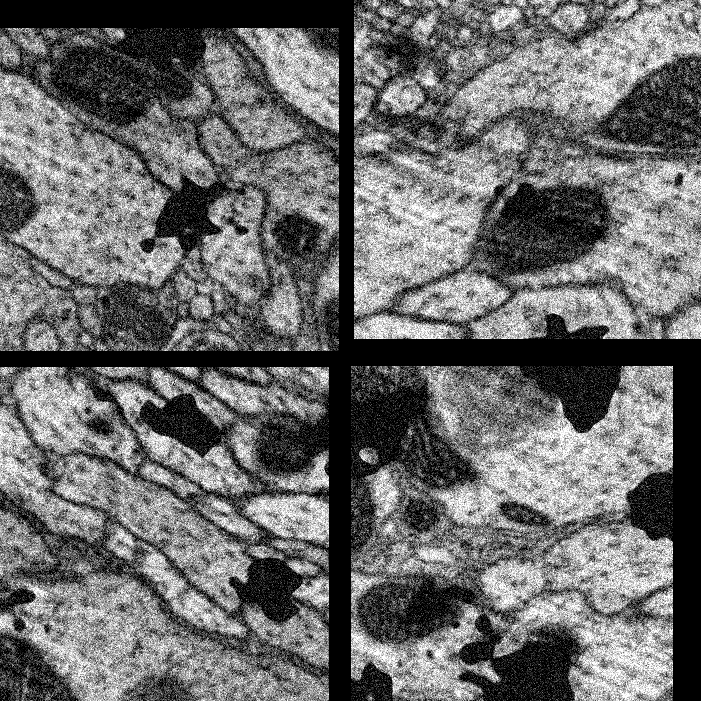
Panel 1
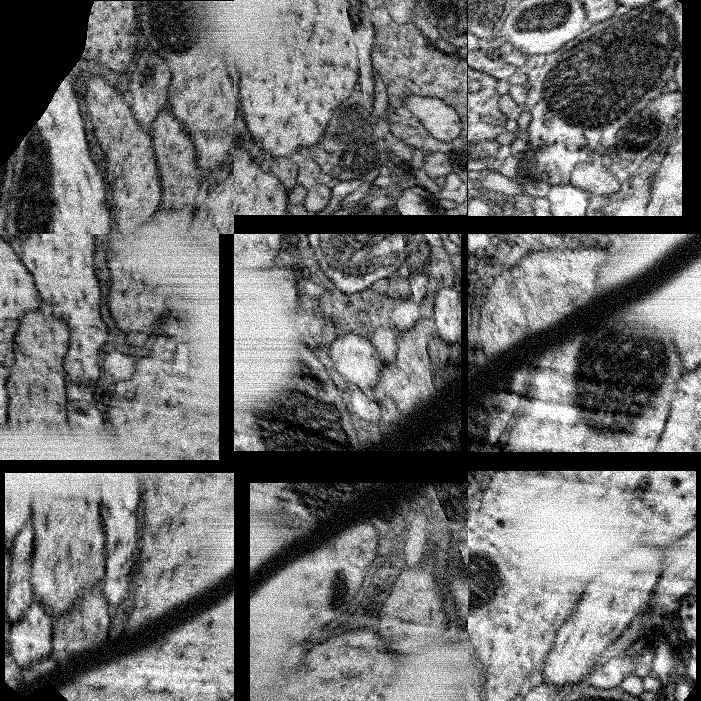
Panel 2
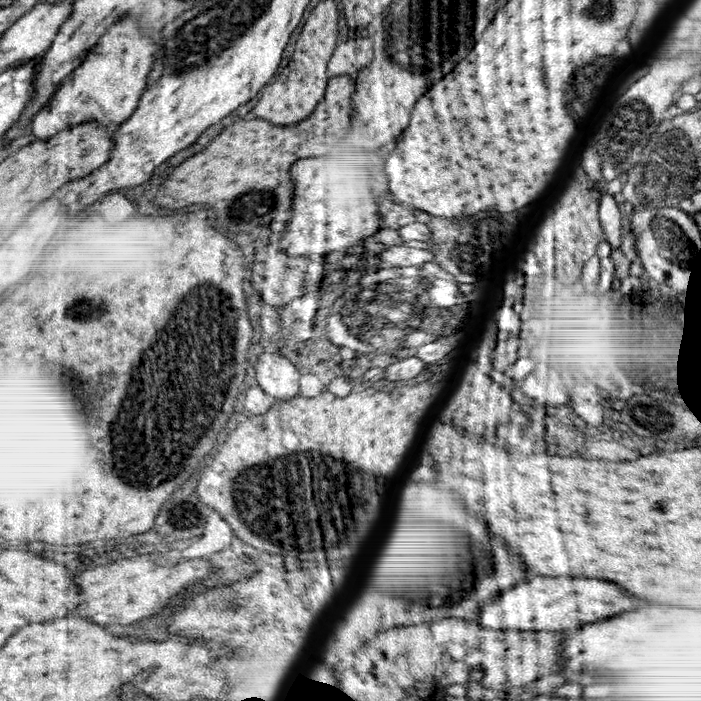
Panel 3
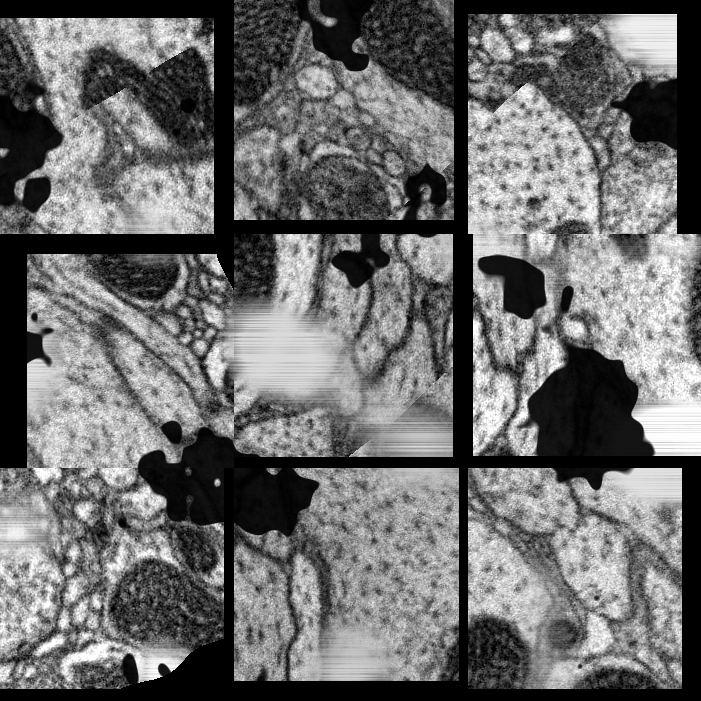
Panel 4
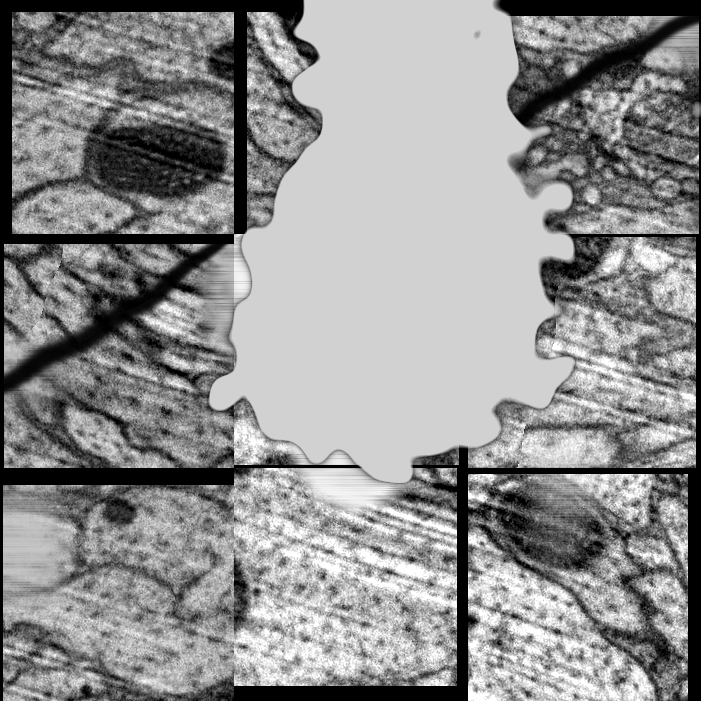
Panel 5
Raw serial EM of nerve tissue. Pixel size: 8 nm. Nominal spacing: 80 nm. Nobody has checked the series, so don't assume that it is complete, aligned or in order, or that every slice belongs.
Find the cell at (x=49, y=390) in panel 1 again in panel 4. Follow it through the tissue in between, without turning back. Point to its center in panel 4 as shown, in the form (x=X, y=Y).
(x=482, y=401)

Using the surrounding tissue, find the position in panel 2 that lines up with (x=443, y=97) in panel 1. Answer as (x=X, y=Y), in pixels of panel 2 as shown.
(x=568, y=246)

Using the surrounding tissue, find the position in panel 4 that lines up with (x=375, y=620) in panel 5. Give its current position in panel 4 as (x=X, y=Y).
(x=435, y=524)

